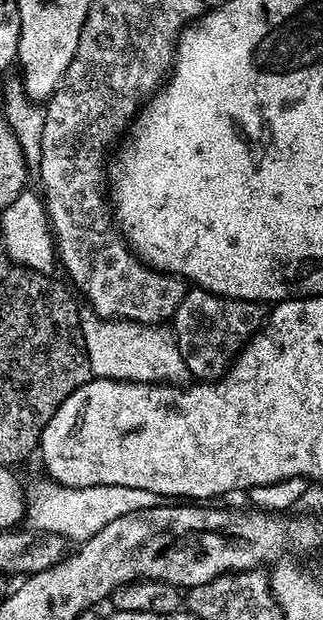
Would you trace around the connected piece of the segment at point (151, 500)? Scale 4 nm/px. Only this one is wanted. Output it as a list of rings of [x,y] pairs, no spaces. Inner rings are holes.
[[[60,486],[57,488],[48,488],[44,495],[37,500],[36,503],[31,503],[30,506],[30,522],[32,518],[33,524],[31,524],[37,531],[44,531],[46,533],[58,533],[63,535],[67,540],[71,540],[76,544],[83,544],[88,541],[89,538],[95,536],[98,532],[102,532],[102,528],[106,528],[106,524],[110,524],[110,520],[118,520],[118,516],[126,516],[130,512],[138,512],[139,510],[145,510],[146,508],[154,508],[155,506],[161,505],[162,498],[161,495],[155,494],[154,492],[146,492],[146,488],[66,488]]]

